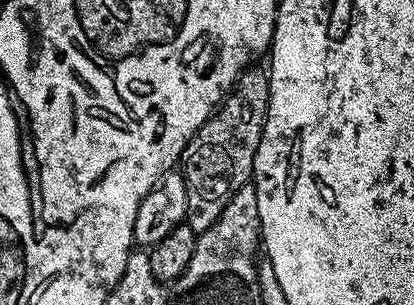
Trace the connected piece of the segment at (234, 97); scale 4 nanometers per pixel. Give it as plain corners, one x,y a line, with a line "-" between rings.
257,65
250,66
237,78
233,90
221,100
221,106
189,140
183,156
183,174
187,189
185,223
191,230
200,233
211,229
211,225
219,221
219,213
223,213
233,193
250,182
268,111
268,74
262,68
260,71

